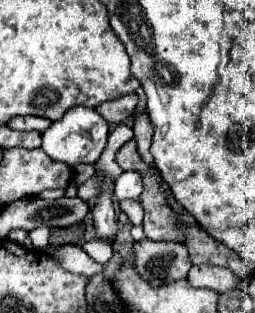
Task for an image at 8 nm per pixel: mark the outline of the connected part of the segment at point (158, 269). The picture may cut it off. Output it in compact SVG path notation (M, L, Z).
M150 238L132 244L134 268L150 286L162 286L188 276L192 262L184 244L178 242L154 242Z

